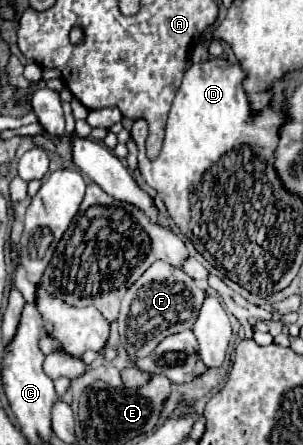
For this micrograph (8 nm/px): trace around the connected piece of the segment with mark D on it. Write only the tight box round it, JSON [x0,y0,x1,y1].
[131,58,285,238]

